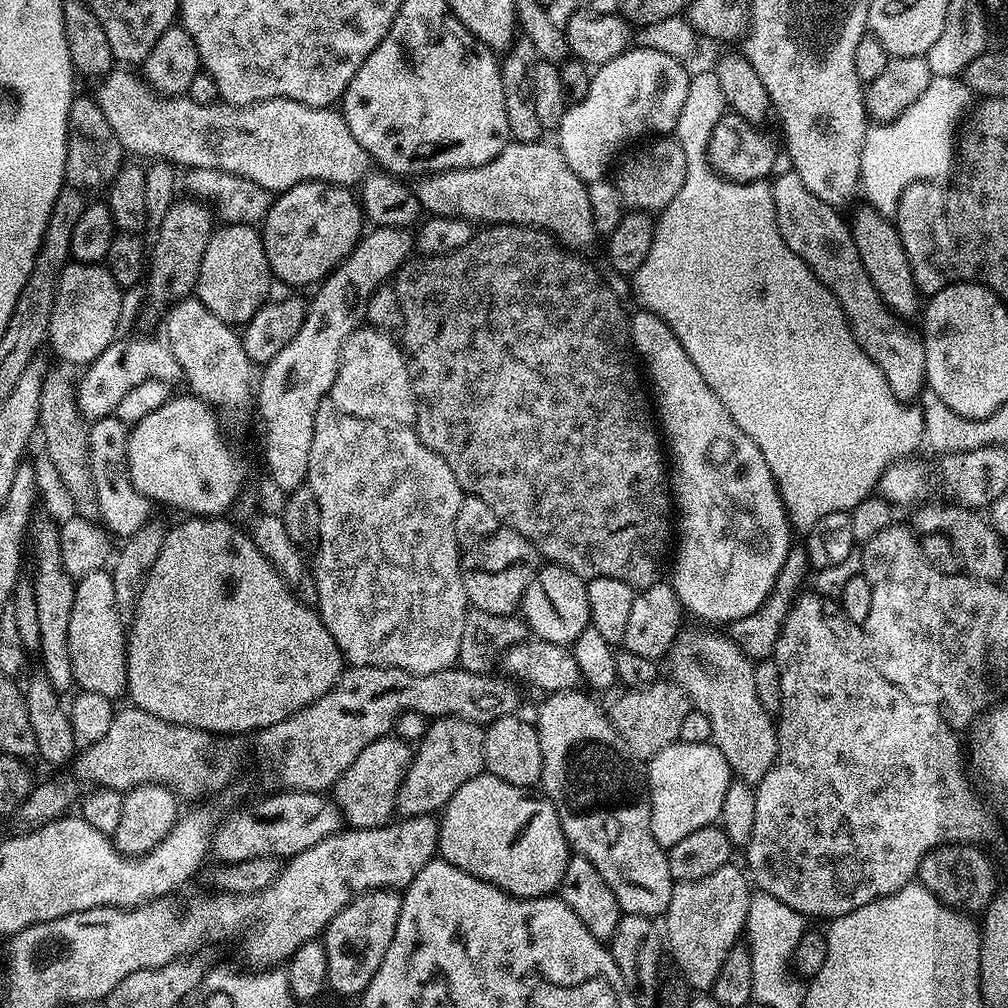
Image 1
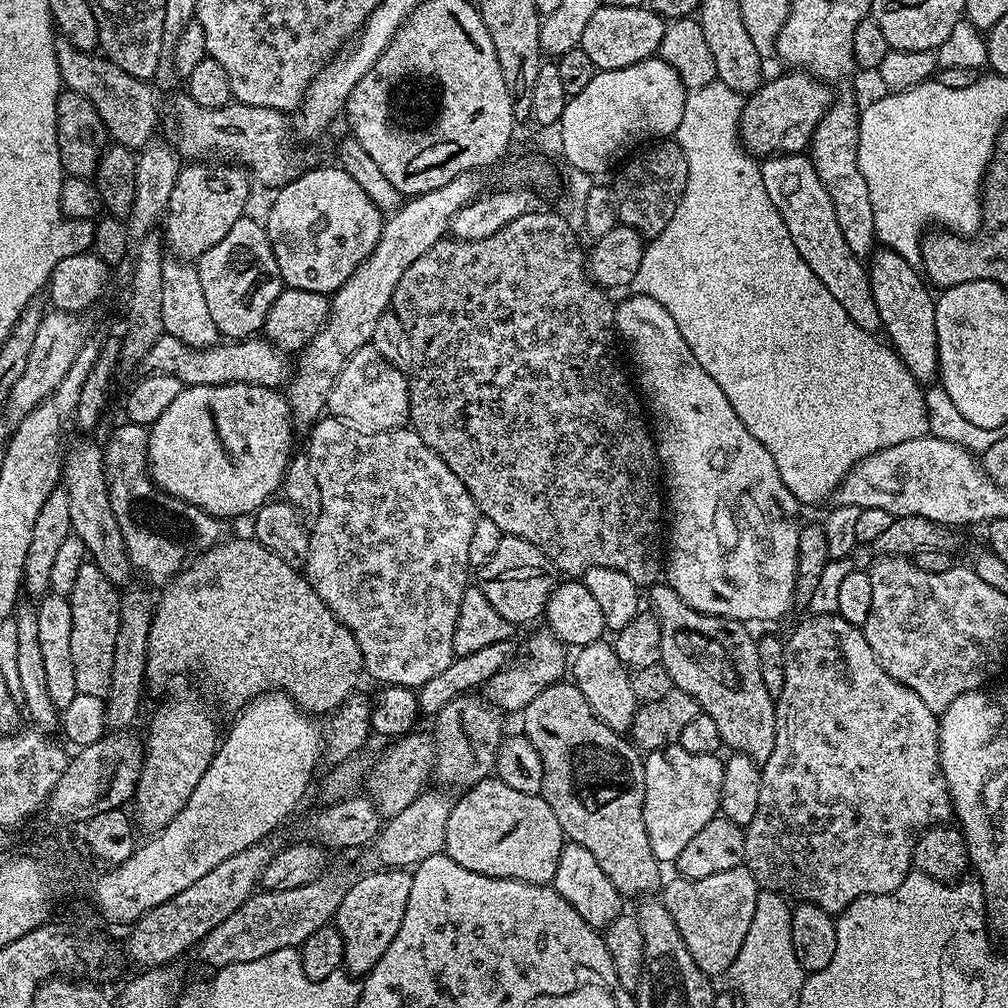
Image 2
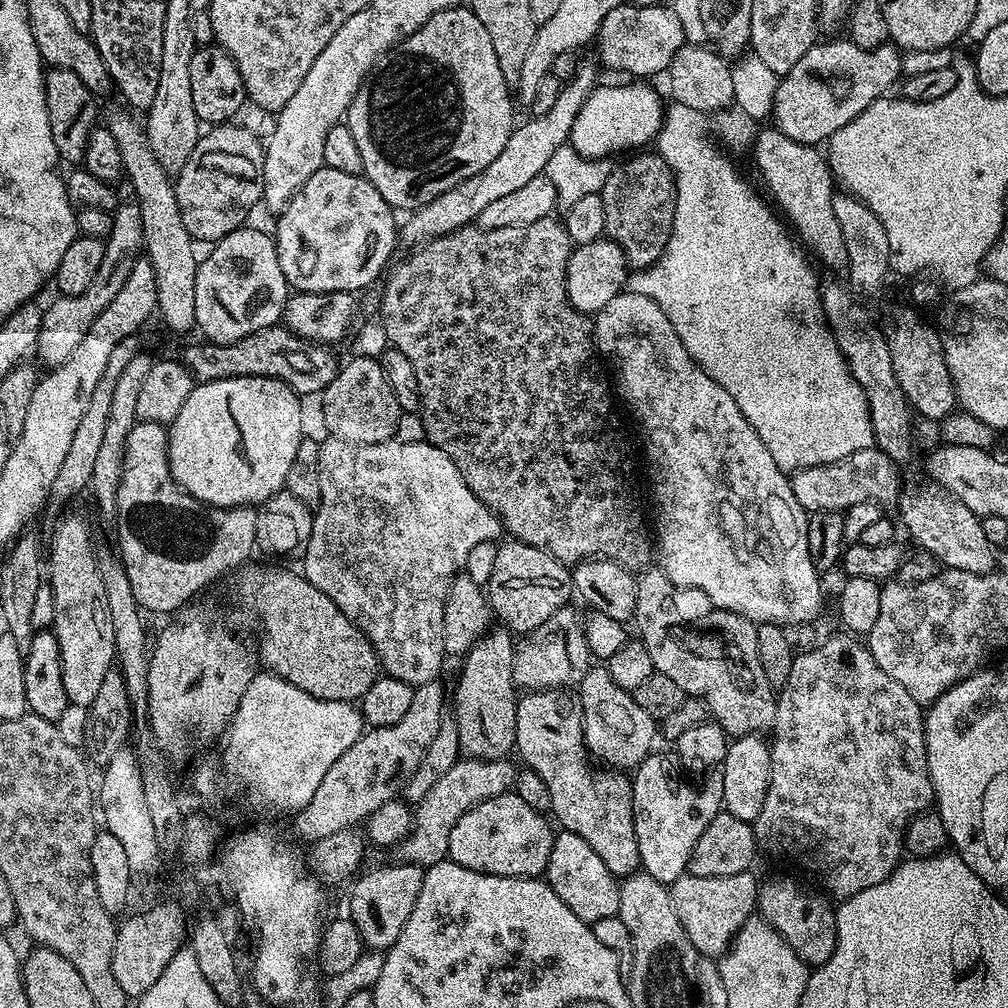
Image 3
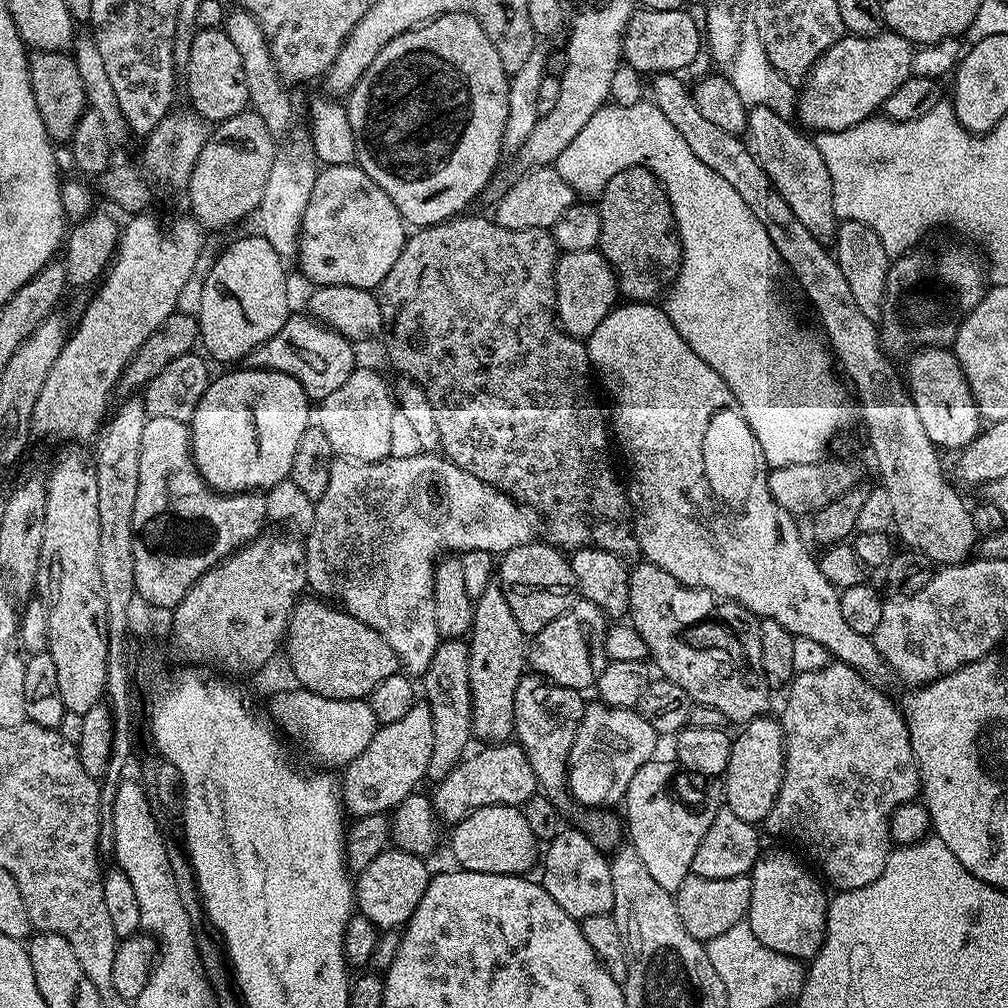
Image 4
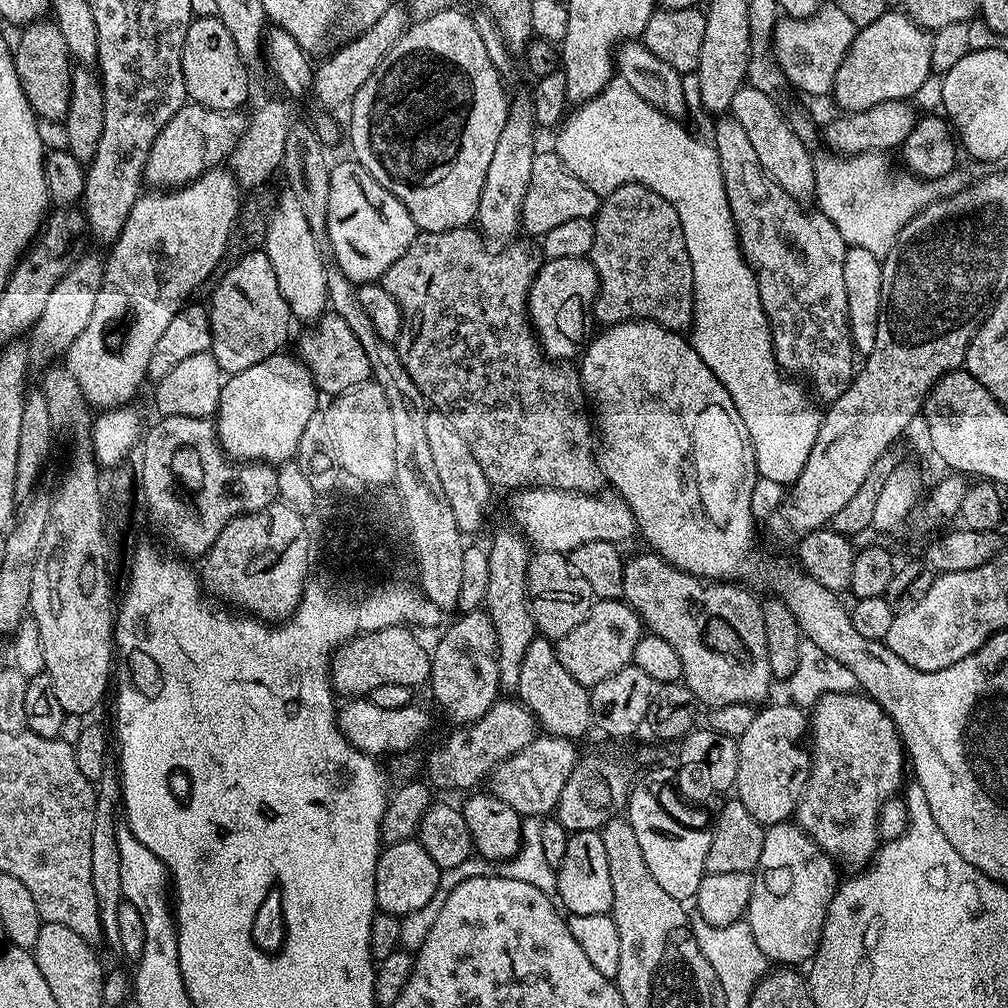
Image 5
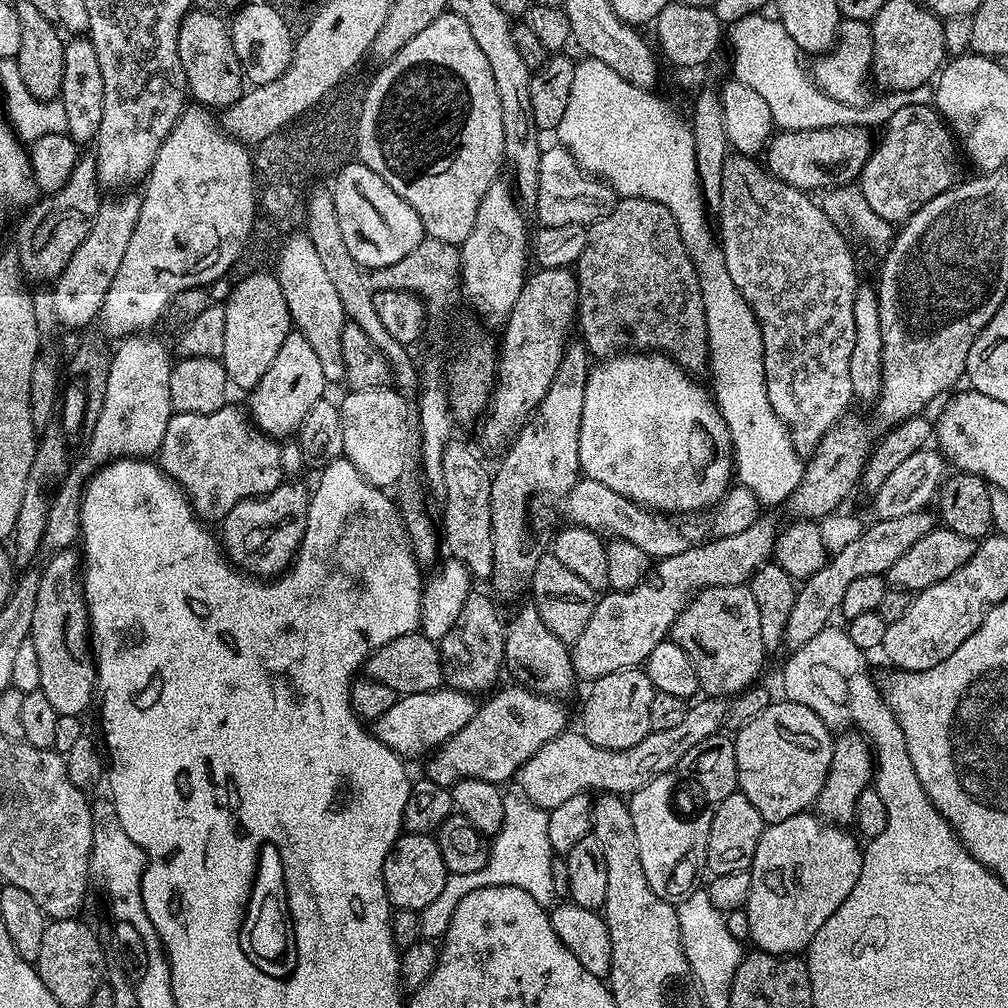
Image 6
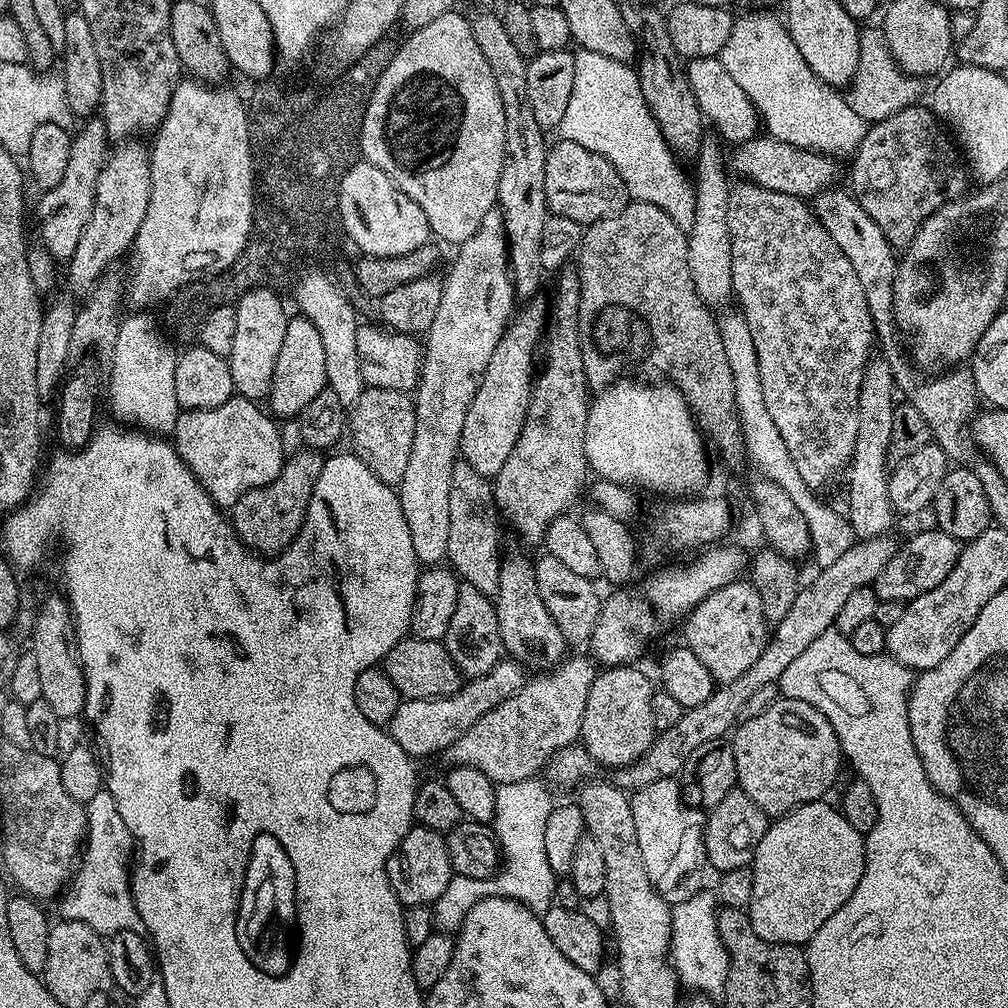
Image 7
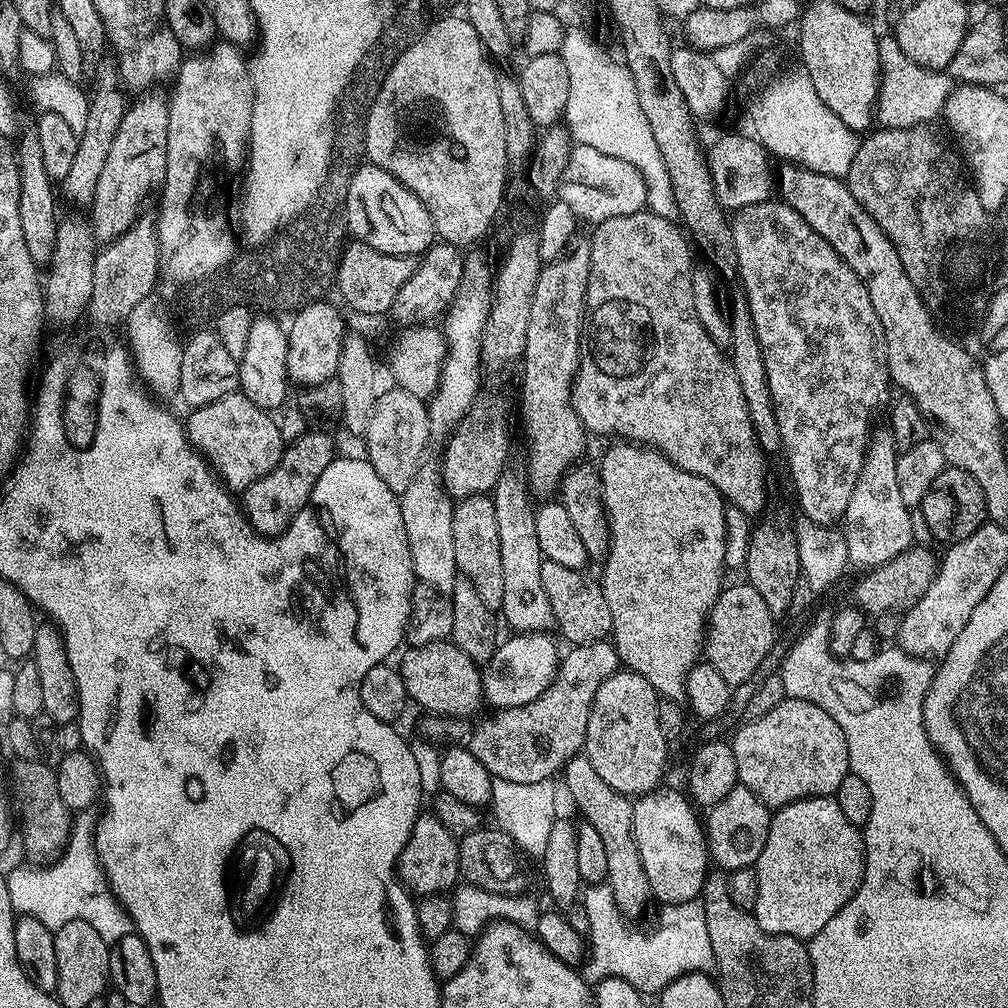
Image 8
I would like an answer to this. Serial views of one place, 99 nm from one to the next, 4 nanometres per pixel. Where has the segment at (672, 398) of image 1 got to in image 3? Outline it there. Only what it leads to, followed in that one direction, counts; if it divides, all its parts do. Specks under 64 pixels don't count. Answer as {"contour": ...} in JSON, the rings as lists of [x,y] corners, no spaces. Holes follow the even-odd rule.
{"contour":[[[627,290],[618,294],[618,298],[614,298],[611,302],[606,302],[606,306],[601,312],[595,313],[594,316],[594,343],[601,357],[612,359],[612,364],[616,367],[616,380],[614,376],[614,384],[618,389],[618,396],[624,399],[624,404],[630,411],[636,415],[636,420],[640,423],[640,428],[644,431],[644,452],[648,455],[648,472],[652,475],[652,500],[656,503],[656,528],[654,524],[654,556],[658,561],[658,566],[666,574],[666,578],[677,589],[693,588],[696,592],[701,592],[706,599],[712,603],[713,609],[722,612],[733,612],[739,616],[755,622],[756,624],[779,624],[781,626],[789,626],[788,624],[804,624],[807,620],[812,620],[820,612],[820,580],[821,573],[817,572],[814,562],[810,558],[810,546],[808,545],[808,517],[809,513],[804,511],[802,506],[798,506],[798,502],[792,493],[792,481],[778,466],[778,462],[774,462],[774,458],[770,454],[770,450],[766,450],[766,442],[762,442],[762,438],[758,438],[758,434],[754,430],[754,426],[750,426],[750,422],[746,422],[746,418],[742,414],[742,410],[738,410],[738,406],[734,402],[734,398],[730,398],[730,394],[726,394],[726,390],[722,390],[722,386],[718,386],[718,382],[714,382],[714,378],[710,378],[710,374],[706,374],[706,370],[696,361],[690,354],[690,350],[686,350],[686,346],[682,342],[682,338],[678,338],[678,330],[674,330],[674,326],[670,326],[670,318],[666,318],[666,314],[662,310],[662,306],[658,306],[658,302],[654,302],[650,298],[646,298],[642,294],[634,294]]]}

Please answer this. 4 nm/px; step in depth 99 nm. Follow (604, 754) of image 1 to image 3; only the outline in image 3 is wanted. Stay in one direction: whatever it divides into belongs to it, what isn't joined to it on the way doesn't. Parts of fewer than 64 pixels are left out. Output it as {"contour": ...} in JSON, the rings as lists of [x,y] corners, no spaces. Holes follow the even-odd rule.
{"contour":[[[532,690],[517,699],[515,751],[520,752],[521,758],[525,760],[524,764],[545,782],[552,803],[551,815],[556,815],[555,823],[560,823],[559,827],[563,831],[586,838],[586,842],[598,853],[598,858],[602,858],[606,870],[610,870],[618,878],[630,876],[640,868],[638,838],[634,834],[632,813],[632,781],[620,770],[591,772],[588,769],[590,753],[584,747],[582,706],[571,691]]]}

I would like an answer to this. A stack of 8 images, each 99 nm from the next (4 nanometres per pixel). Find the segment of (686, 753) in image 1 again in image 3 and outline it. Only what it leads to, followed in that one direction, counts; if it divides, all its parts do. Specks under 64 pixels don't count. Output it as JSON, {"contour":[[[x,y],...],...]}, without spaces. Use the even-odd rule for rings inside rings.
{"contour":[[[650,754],[636,765],[631,777],[634,834],[638,838],[640,868],[658,882],[670,886],[687,873],[694,842],[702,838],[702,830],[706,830],[723,809],[724,795],[719,774],[705,775],[704,785],[695,788],[680,777],[682,769],[675,755],[656,755]]]}

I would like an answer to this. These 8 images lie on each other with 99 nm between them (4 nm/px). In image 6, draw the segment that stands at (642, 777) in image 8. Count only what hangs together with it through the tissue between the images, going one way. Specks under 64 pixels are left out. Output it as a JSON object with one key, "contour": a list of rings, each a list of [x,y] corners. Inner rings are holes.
{"contour":[[[643,667],[614,670],[614,674],[591,681],[589,688],[592,689],[584,700],[578,728],[587,740],[594,742],[594,746],[626,750],[630,746],[638,746],[638,742],[642,742],[642,738],[652,731],[650,702],[656,697],[657,691]]]}

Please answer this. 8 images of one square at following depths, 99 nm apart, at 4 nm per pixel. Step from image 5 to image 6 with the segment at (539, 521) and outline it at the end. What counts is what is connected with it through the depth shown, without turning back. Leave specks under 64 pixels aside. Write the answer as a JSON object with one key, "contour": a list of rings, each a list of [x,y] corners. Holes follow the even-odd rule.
{"contour":[[[581,478],[566,497],[566,509],[573,525],[577,528],[588,528],[591,532],[599,532],[605,538],[615,538],[634,542],[638,550],[646,550],[650,558],[665,560],[674,554],[682,554],[682,550],[690,547],[690,540],[680,533],[675,519],[659,512],[653,512],[636,504],[630,498],[610,490],[610,486],[602,486],[602,482]]]}

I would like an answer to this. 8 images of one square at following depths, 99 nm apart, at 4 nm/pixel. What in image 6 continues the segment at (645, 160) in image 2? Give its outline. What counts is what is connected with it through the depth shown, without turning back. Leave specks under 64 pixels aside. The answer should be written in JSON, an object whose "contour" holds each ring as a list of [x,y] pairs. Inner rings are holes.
{"contour":[[[625,196],[617,199],[614,210],[606,214],[598,222],[587,225],[588,237],[586,238],[586,250],[577,258],[574,271],[576,274],[576,285],[580,288],[580,306],[578,309],[578,332],[581,332],[582,343],[589,353],[604,352],[600,354],[612,354],[617,350],[624,350],[629,347],[628,340],[633,340],[633,345],[643,346],[648,350],[663,350],[671,356],[678,364],[684,365],[689,370],[702,369],[708,364],[708,342],[706,330],[706,314],[704,313],[704,299],[699,286],[699,278],[696,273],[694,262],[687,253],[686,246],[683,245],[682,237],[679,234],[678,222],[674,222],[674,214],[666,210],[666,206],[658,202],[647,200],[646,198],[630,198]]]}

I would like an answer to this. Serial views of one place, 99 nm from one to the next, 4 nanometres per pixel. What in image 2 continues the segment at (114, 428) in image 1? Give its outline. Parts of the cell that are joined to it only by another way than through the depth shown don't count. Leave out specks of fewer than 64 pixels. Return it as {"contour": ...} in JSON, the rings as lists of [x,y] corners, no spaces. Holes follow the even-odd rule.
{"contour":[[[120,422],[102,447],[110,506],[122,529],[128,560],[137,573],[141,572],[149,580],[149,585],[167,584],[193,557],[225,539],[225,521],[221,517],[211,516],[190,502],[166,494],[152,481],[148,472],[148,428],[145,425]]]}

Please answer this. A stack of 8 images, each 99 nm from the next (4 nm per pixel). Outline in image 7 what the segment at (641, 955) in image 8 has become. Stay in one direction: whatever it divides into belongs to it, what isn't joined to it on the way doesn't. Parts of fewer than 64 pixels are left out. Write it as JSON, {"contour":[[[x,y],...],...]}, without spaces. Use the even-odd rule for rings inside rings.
{"contour":[[[709,889],[696,893],[693,891],[686,902],[675,904],[671,909],[672,938],[669,957],[681,983],[687,989],[690,987],[691,991],[698,991],[711,999],[723,997],[726,974],[729,972],[729,956],[717,930],[718,901],[715,893]]]}

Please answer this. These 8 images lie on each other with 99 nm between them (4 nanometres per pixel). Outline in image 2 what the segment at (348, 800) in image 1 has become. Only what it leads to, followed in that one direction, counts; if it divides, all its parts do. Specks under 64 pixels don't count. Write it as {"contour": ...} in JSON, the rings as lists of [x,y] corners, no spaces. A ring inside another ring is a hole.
{"contour":[[[409,734],[399,737],[388,748],[388,753],[368,772],[367,799],[371,800],[377,812],[385,821],[402,814],[414,798],[418,798],[429,787],[428,779],[433,779],[436,771],[436,741],[431,735]]]}

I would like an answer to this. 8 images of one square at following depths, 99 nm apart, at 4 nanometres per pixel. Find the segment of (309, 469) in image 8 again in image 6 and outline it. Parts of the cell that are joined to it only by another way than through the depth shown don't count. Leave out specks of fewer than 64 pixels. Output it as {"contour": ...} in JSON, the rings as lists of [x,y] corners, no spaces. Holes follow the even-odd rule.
{"contour":[[[292,482],[250,500],[240,500],[222,522],[222,551],[229,564],[257,578],[276,578],[296,559],[308,521],[309,489]]]}

